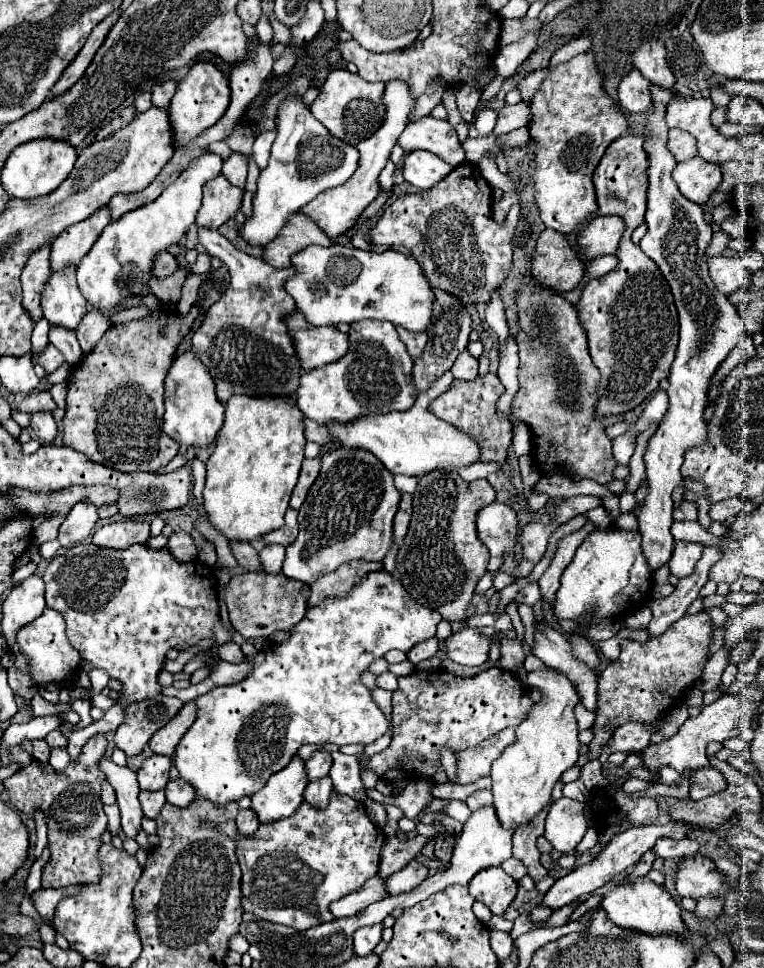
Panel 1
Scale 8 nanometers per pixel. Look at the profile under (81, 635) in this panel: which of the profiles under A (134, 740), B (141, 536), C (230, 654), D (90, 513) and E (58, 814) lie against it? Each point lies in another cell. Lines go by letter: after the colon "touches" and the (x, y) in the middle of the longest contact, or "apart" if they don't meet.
A: touches (133, 702)
B: touches (115, 548)
C: touches (223, 642)
D: touches (72, 545)
E: touches (86, 742)

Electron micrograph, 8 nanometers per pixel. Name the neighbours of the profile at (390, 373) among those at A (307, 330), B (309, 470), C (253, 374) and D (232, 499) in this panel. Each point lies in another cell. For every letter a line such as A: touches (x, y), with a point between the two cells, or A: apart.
A: touches (334, 361)
B: apart
C: touches (298, 383)
D: touches (298, 407)

